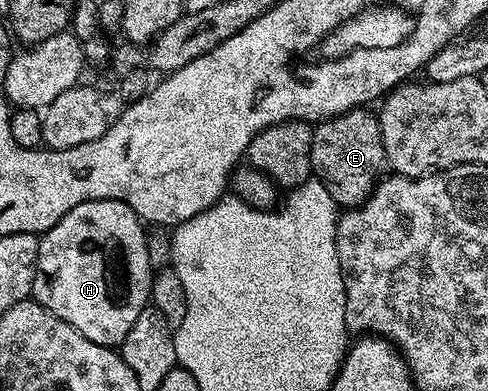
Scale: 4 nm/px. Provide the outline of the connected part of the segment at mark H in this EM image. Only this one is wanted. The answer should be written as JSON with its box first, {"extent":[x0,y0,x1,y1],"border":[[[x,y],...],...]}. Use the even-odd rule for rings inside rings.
{"extent":[32,201,152,347],"border":[[[83,201],[78,203],[50,231],[39,238],[36,256],[36,274],[32,284],[32,297],[45,305],[58,319],[70,323],[74,331],[86,335],[90,343],[119,347],[130,335],[138,315],[149,308],[152,296],[152,257],[144,246],[144,229],[136,212],[126,203],[115,201]]]}

